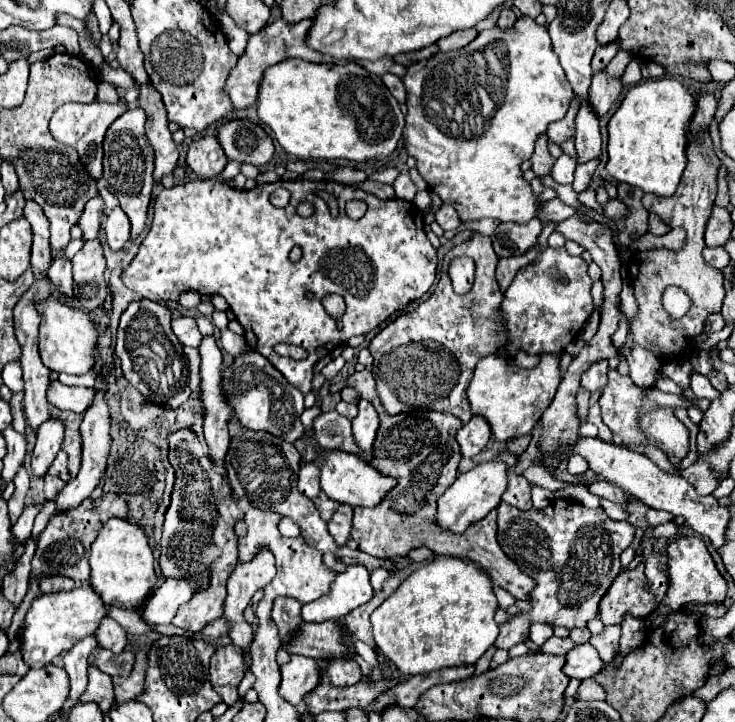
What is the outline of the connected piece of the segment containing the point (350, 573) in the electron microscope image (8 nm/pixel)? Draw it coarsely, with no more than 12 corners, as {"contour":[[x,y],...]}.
{"contour":[[363,566],[337,574],[331,592],[303,604],[303,622],[343,618],[373,596]]}

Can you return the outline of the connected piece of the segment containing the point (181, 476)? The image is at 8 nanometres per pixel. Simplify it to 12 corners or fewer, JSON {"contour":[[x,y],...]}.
{"contour":[[191,428],[169,434],[175,470],[159,540],[165,578],[195,578],[173,624],[223,616],[243,510]]}

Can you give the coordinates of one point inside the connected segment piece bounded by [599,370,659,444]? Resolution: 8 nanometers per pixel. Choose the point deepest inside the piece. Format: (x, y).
(623, 403)

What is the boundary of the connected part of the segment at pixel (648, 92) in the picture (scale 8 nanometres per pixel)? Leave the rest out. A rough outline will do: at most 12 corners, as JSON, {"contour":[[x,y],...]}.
{"contour":[[635,84],[609,120],[617,180],[673,196],[695,98]]}

